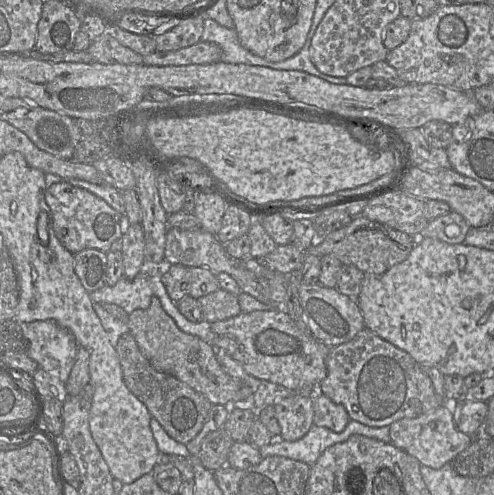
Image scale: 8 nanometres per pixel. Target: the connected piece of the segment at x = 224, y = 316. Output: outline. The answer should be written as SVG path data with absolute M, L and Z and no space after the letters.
M221 288L197 300L204 311L205 320L209 323L227 320L242 312L238 297Z

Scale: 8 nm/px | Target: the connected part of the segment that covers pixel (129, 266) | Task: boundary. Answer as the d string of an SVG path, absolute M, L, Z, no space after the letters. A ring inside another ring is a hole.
M141 223L126 224L126 232L122 235L122 256L124 264L124 278L132 280L139 273L144 261L145 237Z

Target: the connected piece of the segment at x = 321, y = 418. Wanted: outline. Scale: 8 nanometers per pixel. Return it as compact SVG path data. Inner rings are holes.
M316 393L313 397L313 424L326 427L335 433L342 432L350 419L345 407L334 403L323 394Z

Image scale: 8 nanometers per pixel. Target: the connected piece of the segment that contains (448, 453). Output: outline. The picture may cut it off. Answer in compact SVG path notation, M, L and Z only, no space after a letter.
M443 403L427 414L415 418L403 418L389 426L391 443L416 458L421 465L439 469L450 463L471 444L473 437L458 431L454 425L452 406Z

